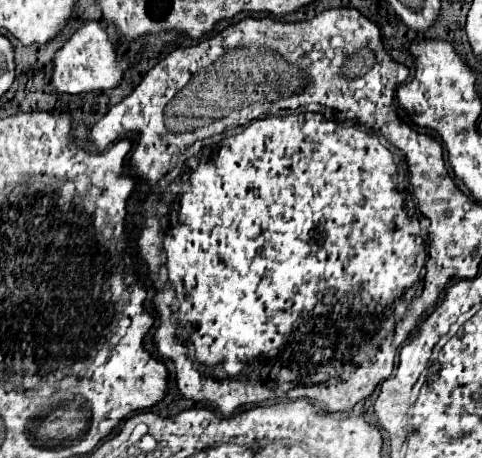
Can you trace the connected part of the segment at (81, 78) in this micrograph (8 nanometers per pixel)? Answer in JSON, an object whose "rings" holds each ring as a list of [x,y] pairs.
{"rings":[[[90,21],[82,25],[66,43],[62,49],[56,51],[54,67],[52,67],[52,85],[58,93],[84,93],[84,91],[106,91],[120,85],[124,71],[130,69],[132,61],[122,61],[116,55],[116,49],[112,47],[112,41],[108,33],[100,27],[100,23]]]}

